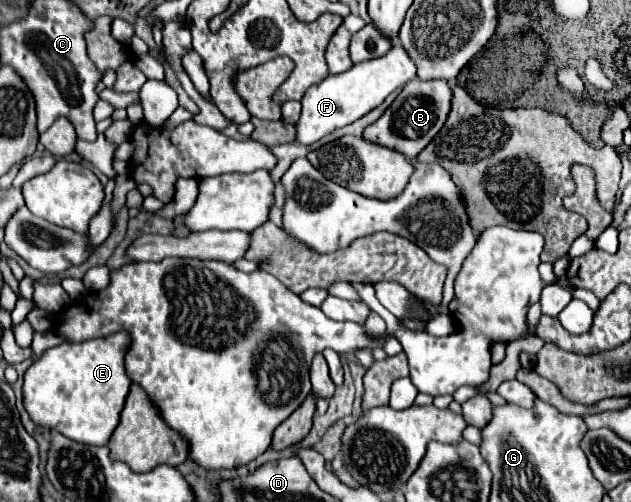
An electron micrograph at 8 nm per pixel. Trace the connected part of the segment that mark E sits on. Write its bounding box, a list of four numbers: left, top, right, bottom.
[25,331,131,445]

